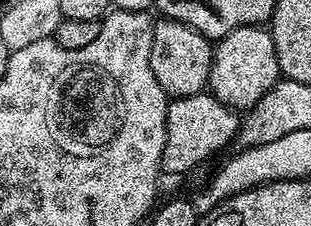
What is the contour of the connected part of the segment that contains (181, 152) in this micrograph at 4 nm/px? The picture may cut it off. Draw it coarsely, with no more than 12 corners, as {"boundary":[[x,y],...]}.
{"boundary":[[207,91],[166,114],[161,169],[180,176],[235,141],[241,117]]}

